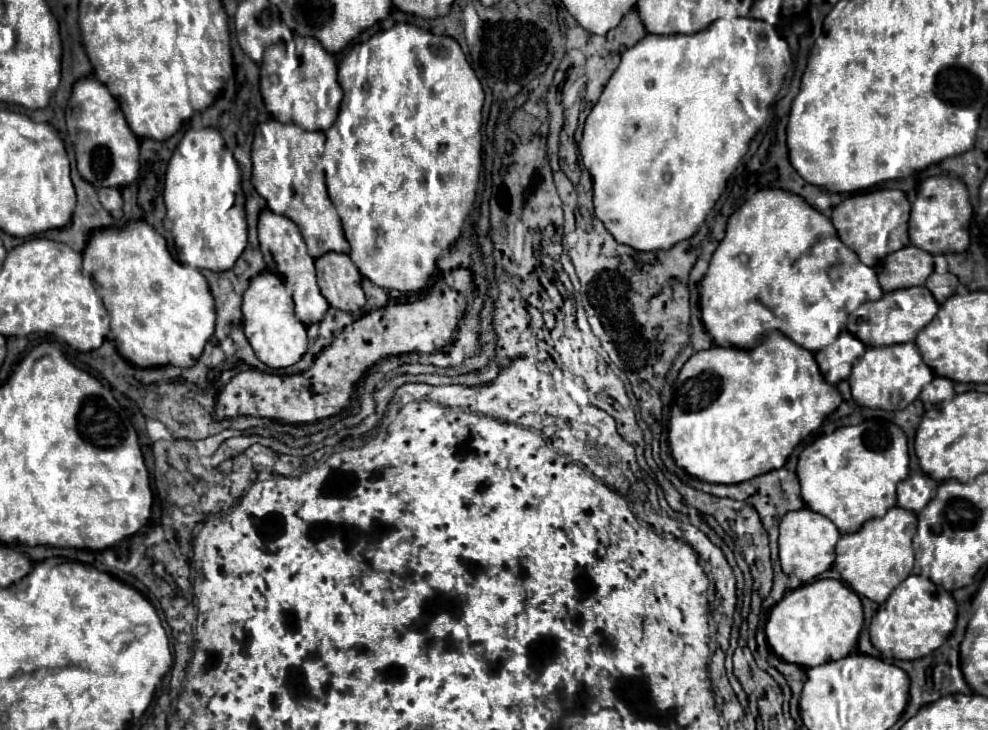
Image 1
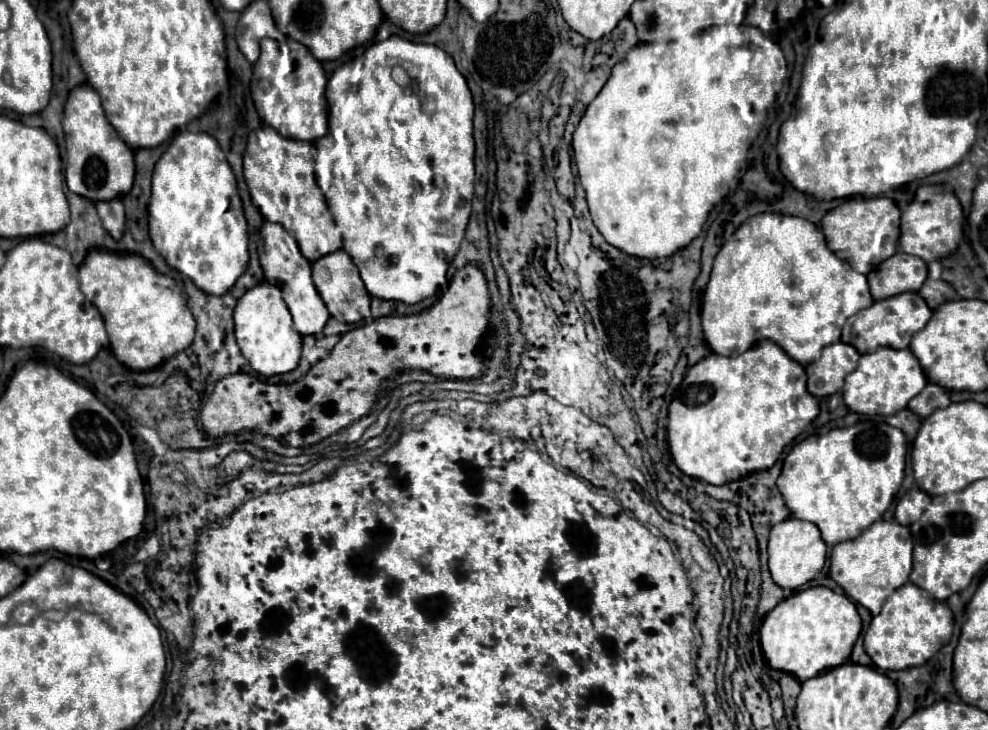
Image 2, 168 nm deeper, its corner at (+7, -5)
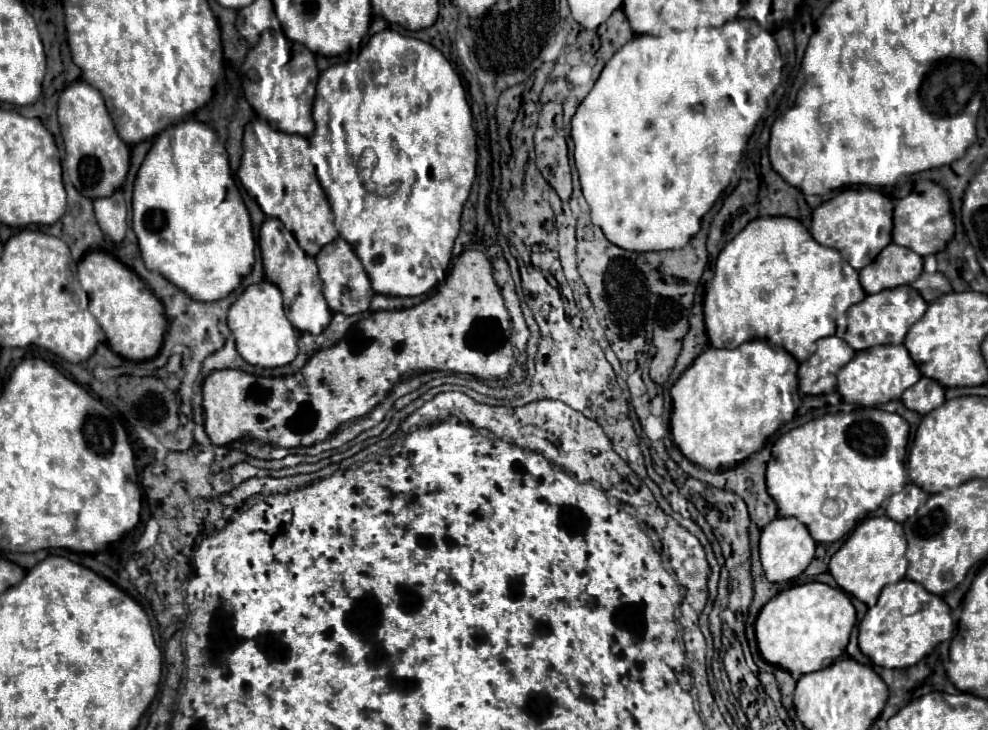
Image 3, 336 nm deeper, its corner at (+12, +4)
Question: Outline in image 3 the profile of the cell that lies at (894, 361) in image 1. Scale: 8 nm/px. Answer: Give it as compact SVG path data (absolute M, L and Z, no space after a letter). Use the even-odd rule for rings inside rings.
M904 344L898 346L872 346L870 350L860 350L854 360L850 360L838 372L838 394L844 402L858 406L878 406L890 400L898 400L904 390L920 380L920 370L912 362Z

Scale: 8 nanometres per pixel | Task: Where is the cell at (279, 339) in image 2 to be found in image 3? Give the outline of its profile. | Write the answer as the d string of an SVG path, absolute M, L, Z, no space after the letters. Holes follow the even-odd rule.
M268 280L248 286L242 292L242 296L230 306L228 328L236 340L236 350L252 366L260 366L260 368L286 366L298 354L296 342L298 342L300 332L290 324L290 320L284 314L282 294L278 286L274 286Z

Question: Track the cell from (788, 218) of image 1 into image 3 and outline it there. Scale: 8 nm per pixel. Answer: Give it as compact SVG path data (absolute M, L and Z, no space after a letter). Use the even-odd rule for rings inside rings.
M756 218L726 244L714 264L714 278L704 296L706 332L714 348L738 348L748 340L764 338L804 362L814 354L816 340L836 332L836 318L864 298L866 292L858 282L858 272L848 260L838 250L818 244L798 220Z

